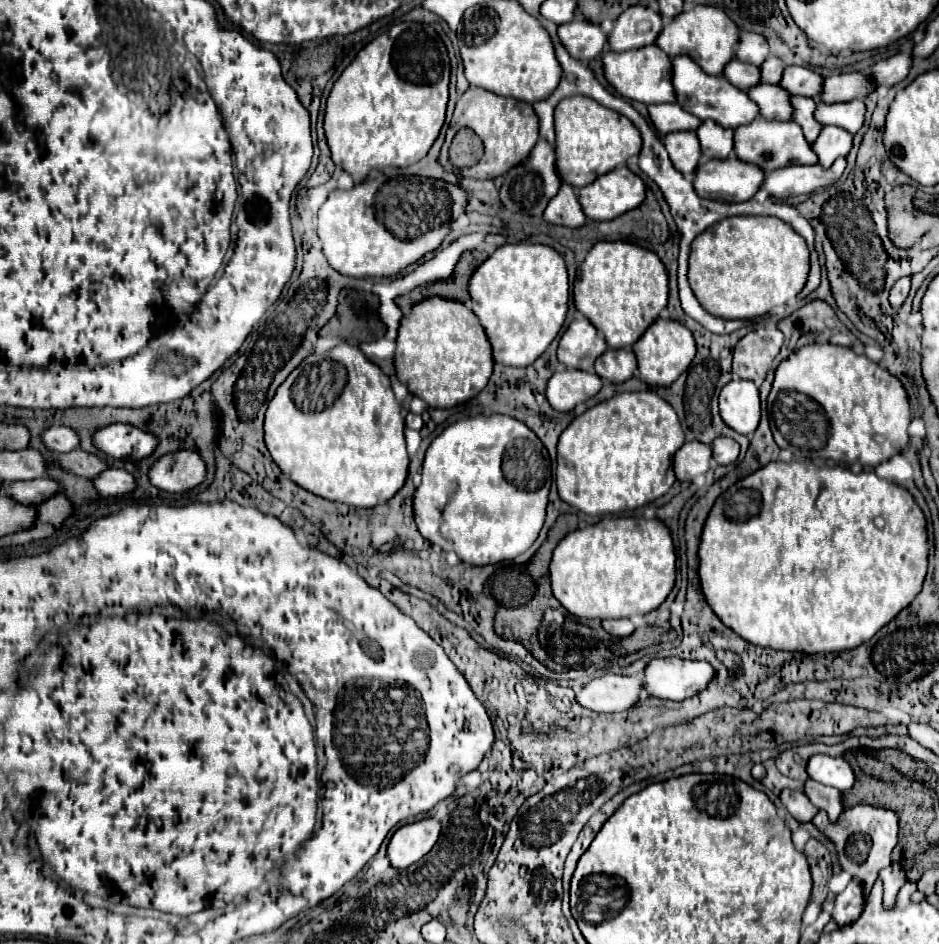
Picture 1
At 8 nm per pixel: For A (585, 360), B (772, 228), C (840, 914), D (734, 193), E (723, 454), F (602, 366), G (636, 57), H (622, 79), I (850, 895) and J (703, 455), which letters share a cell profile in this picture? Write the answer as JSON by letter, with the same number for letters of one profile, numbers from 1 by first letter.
{"A":1,"B":2,"C":3,"D":4,"E":5,"F":6,"G":7,"H":7,"I":3,"J":8}

